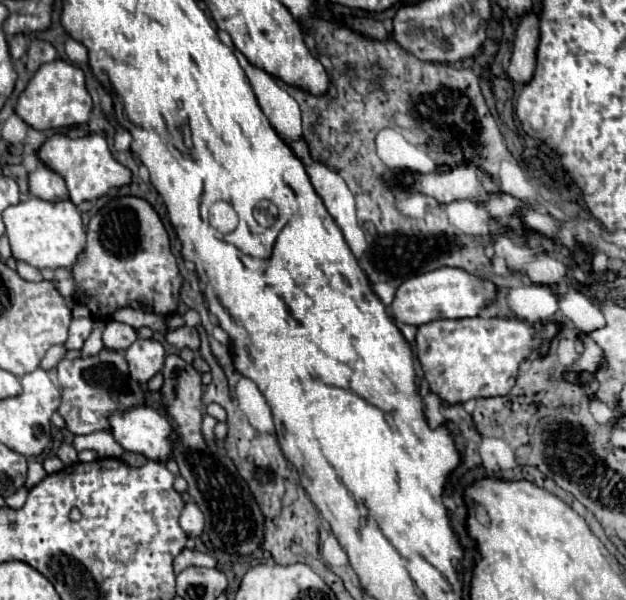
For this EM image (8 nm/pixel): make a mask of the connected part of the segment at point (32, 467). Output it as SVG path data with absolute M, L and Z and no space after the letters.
M31 459L29 465L27 465L27 485L25 485L25 487L27 487L27 489L33 489L45 475L47 475L47 473L45 473L43 465L41 465L39 461Z

